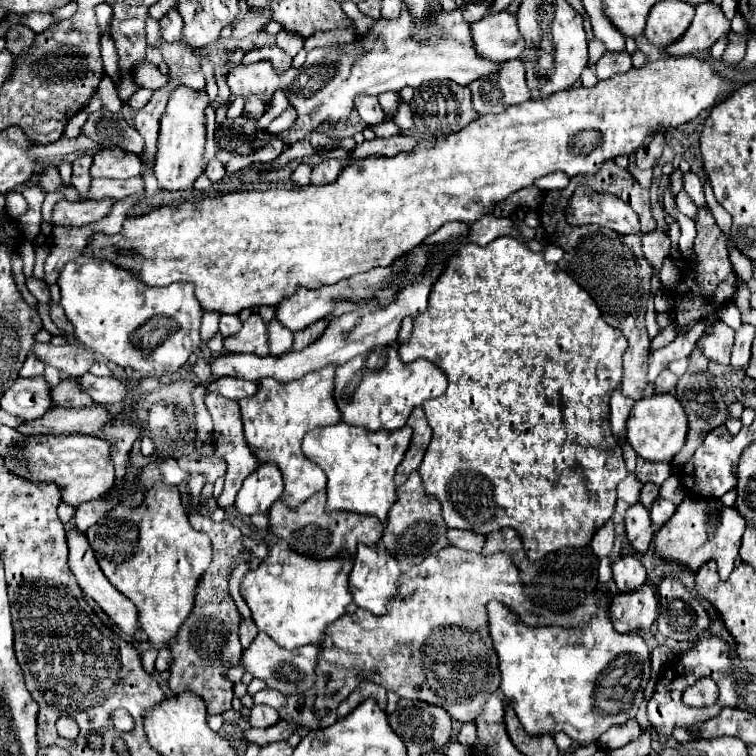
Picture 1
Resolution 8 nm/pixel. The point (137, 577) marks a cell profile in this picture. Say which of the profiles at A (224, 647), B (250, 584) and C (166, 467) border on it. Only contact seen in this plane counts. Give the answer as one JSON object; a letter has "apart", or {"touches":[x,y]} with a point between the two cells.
{"A":{"touches":[203,573]},"B":"apart","C":{"touches":[170,484]}}

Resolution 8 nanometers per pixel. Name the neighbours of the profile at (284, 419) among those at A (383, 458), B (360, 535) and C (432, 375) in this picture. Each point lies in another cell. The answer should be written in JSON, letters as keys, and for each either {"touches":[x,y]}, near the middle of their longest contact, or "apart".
{"A":{"touches":[312,460]},"B":{"touches":[302,502]},"C":{"touches":[333,395]}}

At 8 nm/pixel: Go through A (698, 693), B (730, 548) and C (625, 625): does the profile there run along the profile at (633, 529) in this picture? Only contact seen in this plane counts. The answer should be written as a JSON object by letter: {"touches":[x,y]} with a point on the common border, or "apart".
{"A":"apart","B":{"touches":[653,538]},"C":"apart"}

